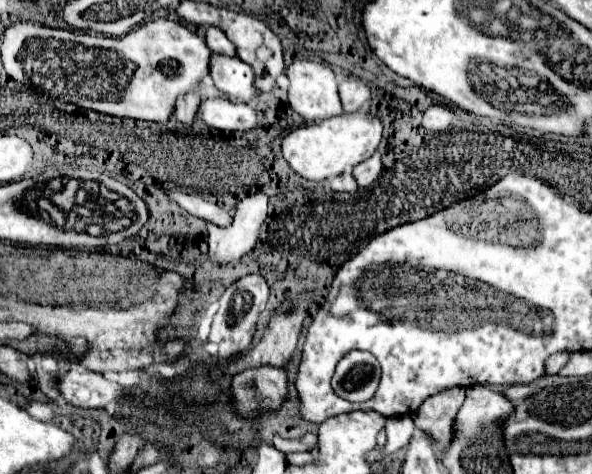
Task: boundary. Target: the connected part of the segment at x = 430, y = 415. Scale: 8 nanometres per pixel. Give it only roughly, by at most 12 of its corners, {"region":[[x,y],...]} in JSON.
{"region":[[465,387],[427,397],[411,415],[415,427],[435,439],[451,443],[453,419]]}

